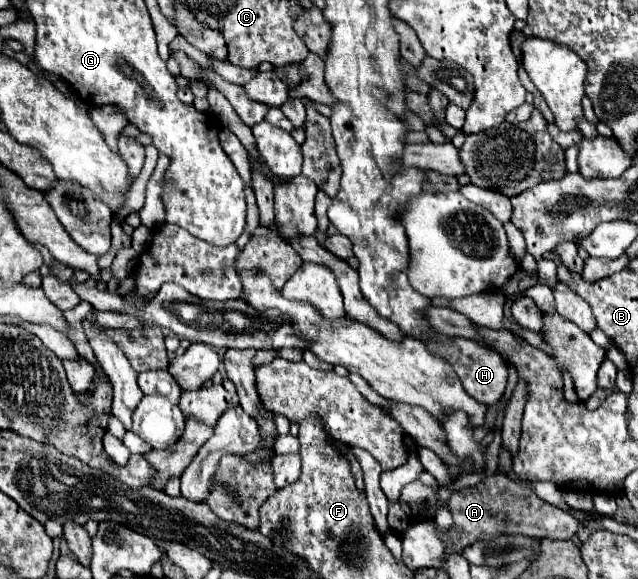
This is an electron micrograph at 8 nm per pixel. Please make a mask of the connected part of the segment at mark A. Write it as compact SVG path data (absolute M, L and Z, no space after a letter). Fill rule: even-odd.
M494 474L484 478L482 482L462 488L450 496L446 502L454 516L452 528L458 532L458 542L450 542L446 554L456 552L462 554L462 550L482 538L488 536L498 536L498 534L524 534L524 536L534 536L534 538L550 538L550 540L570 540L580 522L570 516L568 512L550 506L548 502L540 500L530 488L512 482L504 474Z

